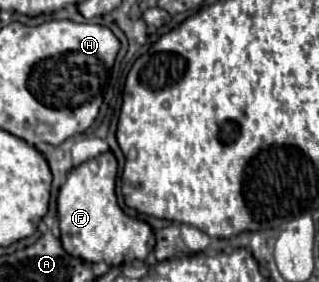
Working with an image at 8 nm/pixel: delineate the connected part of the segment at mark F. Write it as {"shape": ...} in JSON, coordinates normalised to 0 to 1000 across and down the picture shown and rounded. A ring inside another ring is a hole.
{"shape":[[[332,535],[295,564],[263,571],[257,585],[232,592],[207,628],[207,649],[188,663],[188,684],[182,684],[182,784],[188,784],[188,819],[194,819],[188,848],[194,848],[194,876],[226,911],[263,918],[276,933],[326,926],[332,940],[376,940],[376,933],[395,933],[414,918],[451,926],[458,904],[476,890],[476,876],[483,876],[476,805],[458,784],[395,762],[364,713],[364,670],[357,670],[364,613],[370,613],[370,571],[351,535]]]}

